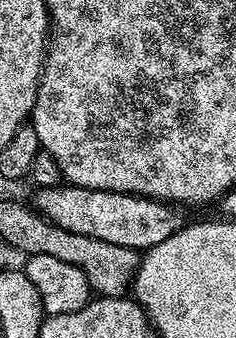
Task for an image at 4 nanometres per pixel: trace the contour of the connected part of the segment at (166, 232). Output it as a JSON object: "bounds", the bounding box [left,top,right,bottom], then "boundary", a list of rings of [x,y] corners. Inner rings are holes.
{"bounds":[31,185,187,253],"boundary":[[[62,185],[42,187],[36,194],[37,196],[31,200],[32,206],[38,214],[49,219],[60,229],[99,238],[114,245],[127,246],[140,253],[159,245],[159,241],[167,241],[167,237],[174,235],[187,222],[187,216],[181,212],[184,210],[180,206],[122,191]]]}

